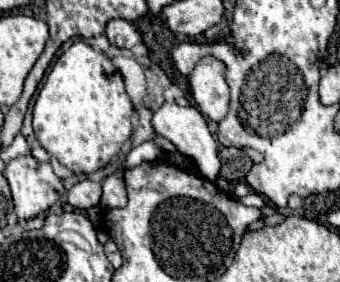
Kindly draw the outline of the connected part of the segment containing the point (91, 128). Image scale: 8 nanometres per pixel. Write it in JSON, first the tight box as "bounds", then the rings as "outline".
{"bounds":[34,42,132,174],"outline":[[[74,42],[56,60],[34,104],[34,134],[40,146],[74,174],[92,174],[120,154],[132,134],[132,102],[120,70],[108,56]]]}

